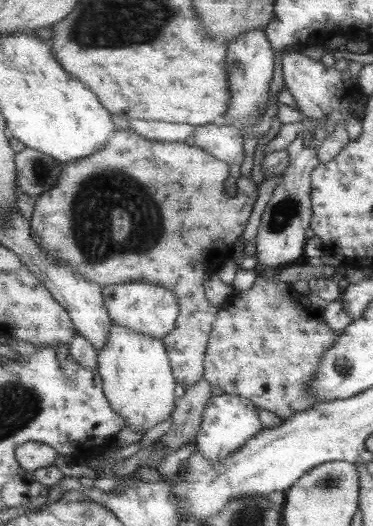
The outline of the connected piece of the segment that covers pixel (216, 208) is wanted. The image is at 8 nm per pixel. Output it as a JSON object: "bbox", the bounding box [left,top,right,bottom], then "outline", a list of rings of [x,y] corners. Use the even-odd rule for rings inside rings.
{"bbox":[30,124,259,389],"outline":[[[122,124],[113,133],[113,137],[105,150],[91,155],[89,158],[72,161],[65,165],[55,187],[37,197],[33,214],[30,217],[33,239],[42,247],[42,251],[46,251],[47,255],[58,259],[61,265],[72,267],[75,273],[82,275],[91,283],[96,283],[104,288],[105,286],[119,285],[125,282],[148,281],[170,289],[177,296],[180,314],[178,315],[176,328],[163,340],[171,359],[175,380],[177,380],[178,385],[183,385],[187,389],[193,388],[205,378],[208,343],[211,340],[211,332],[214,330],[214,321],[218,318],[220,312],[220,308],[215,307],[205,295],[205,279],[207,279],[208,275],[213,277],[221,269],[220,264],[225,263],[228,259],[234,259],[234,246],[243,235],[243,231],[245,231],[245,227],[249,223],[249,217],[253,215],[253,207],[255,207],[255,203],[259,199],[259,185],[250,176],[240,176],[237,179],[236,192],[231,197],[227,193],[227,187],[225,187],[229,175],[231,175],[231,167],[227,162],[215,158],[210,152],[193,145],[191,141],[159,142],[156,139],[147,139],[135,131],[130,132],[130,129]]]}

